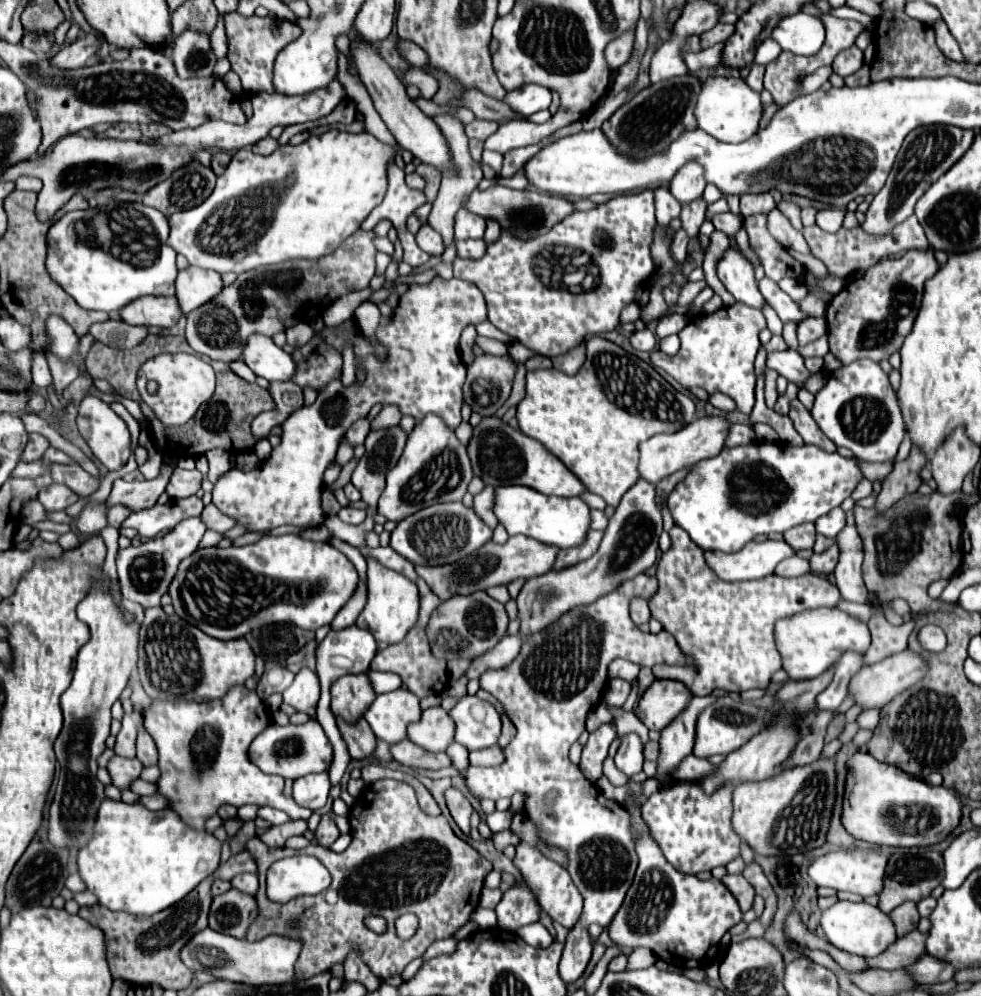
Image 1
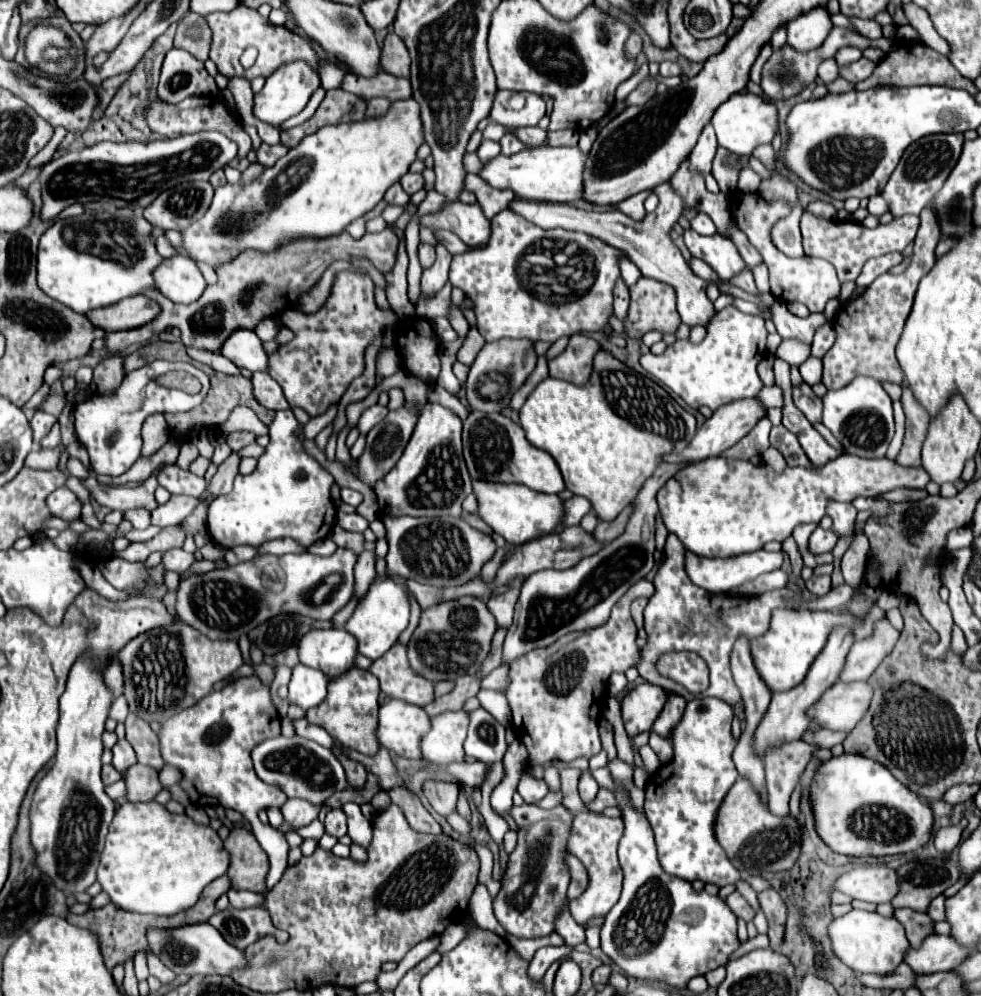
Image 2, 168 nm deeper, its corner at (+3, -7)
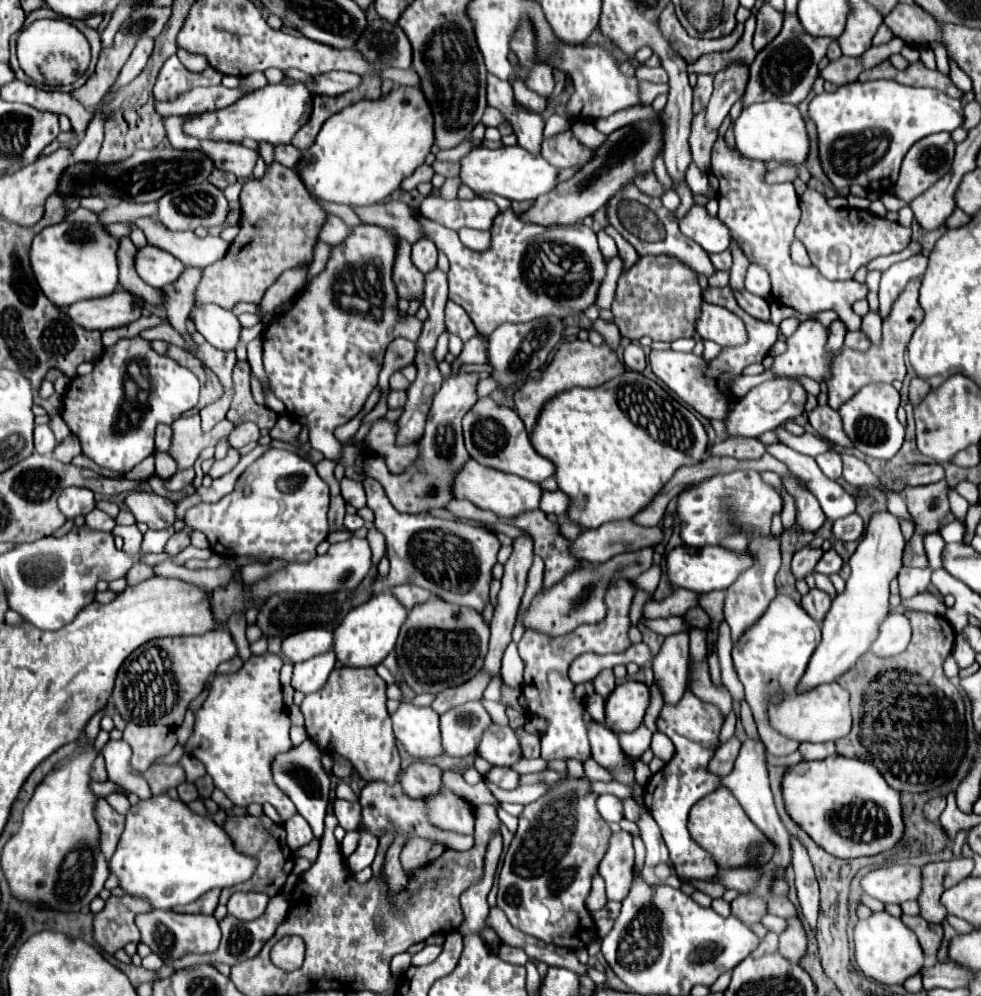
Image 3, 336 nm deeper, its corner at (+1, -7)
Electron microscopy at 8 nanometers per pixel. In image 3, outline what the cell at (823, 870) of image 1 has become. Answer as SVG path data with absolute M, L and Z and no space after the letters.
M911 864L883 866L865 874L861 886L869 896L885 904L903 904L907 900L917 900L921 894L921 868Z

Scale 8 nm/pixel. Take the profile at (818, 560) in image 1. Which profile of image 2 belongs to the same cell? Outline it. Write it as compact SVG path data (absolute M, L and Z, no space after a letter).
M811 576L807 580L807 590L815 596L825 596L831 590L831 576Z

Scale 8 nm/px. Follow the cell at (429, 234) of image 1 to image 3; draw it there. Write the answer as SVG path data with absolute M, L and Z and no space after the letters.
M431 240L415 242L411 260L423 274L431 272L437 266L437 248L435 248L435 244L431 244Z

